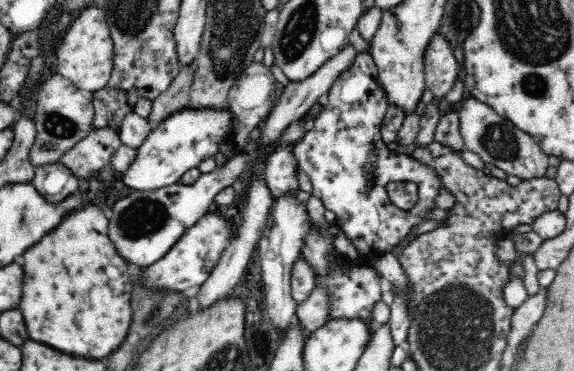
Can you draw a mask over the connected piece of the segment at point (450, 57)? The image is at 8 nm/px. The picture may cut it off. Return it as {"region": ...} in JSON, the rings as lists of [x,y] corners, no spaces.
{"region":[[[439,32],[429,42],[425,51],[425,82],[435,99],[443,101],[452,91],[462,72],[448,40]]]}

